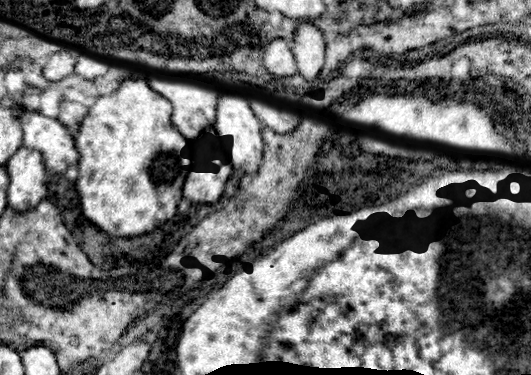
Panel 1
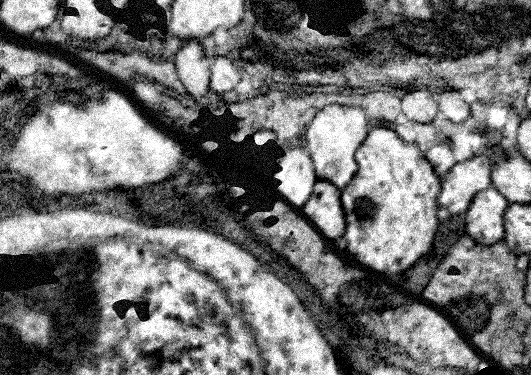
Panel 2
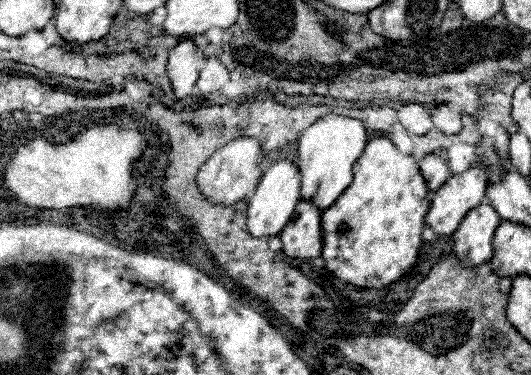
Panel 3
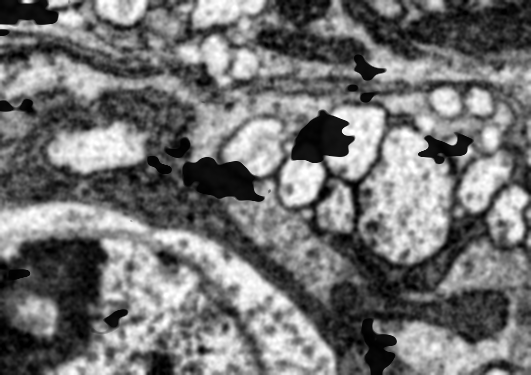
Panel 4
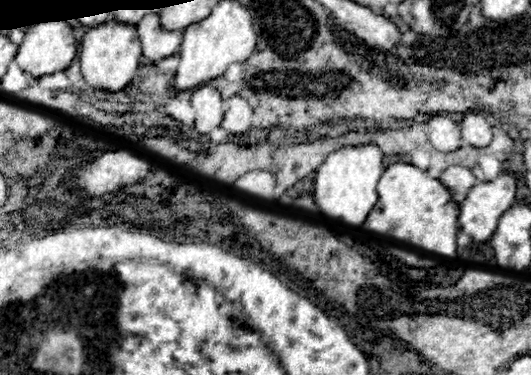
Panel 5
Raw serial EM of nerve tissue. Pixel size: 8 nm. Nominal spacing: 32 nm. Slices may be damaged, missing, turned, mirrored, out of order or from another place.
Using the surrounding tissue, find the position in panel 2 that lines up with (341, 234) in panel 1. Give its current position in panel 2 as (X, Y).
(187, 247)

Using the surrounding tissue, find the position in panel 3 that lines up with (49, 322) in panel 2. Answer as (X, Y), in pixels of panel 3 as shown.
(17, 334)

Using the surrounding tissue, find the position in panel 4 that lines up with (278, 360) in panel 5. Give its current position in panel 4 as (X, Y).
(252, 344)

